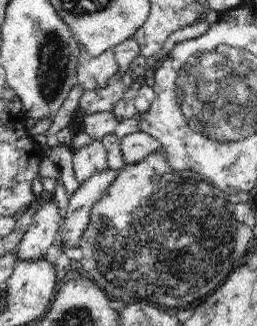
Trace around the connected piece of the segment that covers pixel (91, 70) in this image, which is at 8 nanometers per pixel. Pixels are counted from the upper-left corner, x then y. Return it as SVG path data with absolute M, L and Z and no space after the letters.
M81 44L78 53L77 73L79 83L85 90L105 87L109 77L121 69L114 56L113 48L93 57Z

